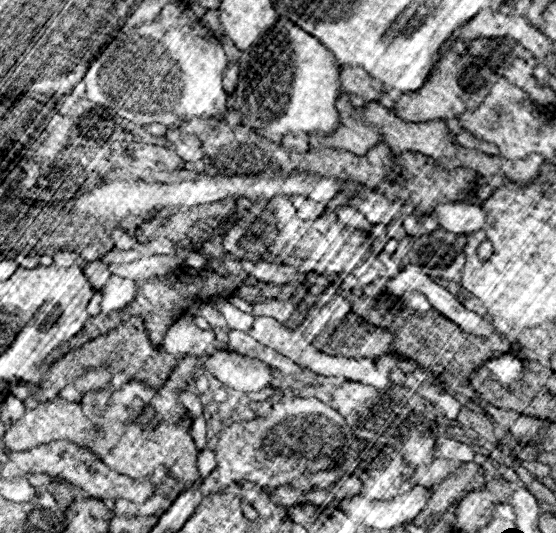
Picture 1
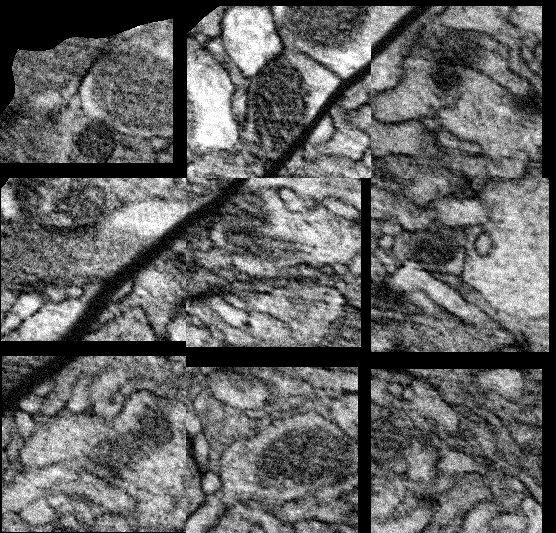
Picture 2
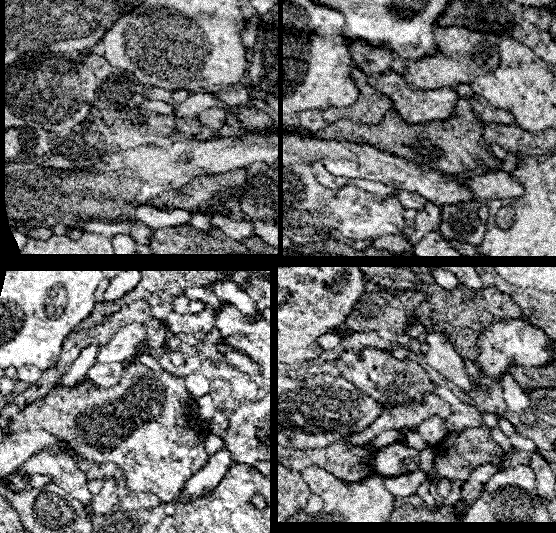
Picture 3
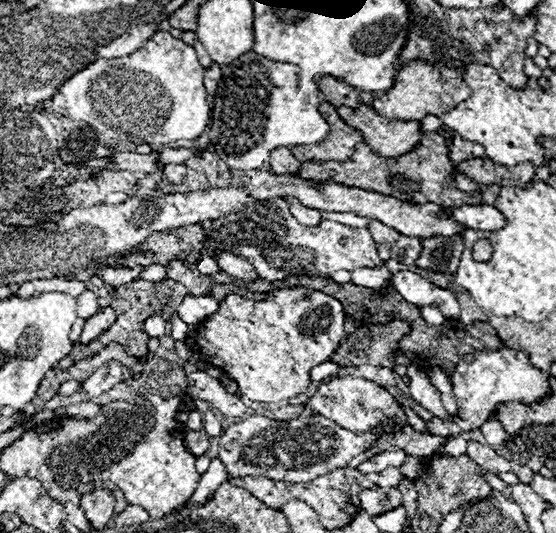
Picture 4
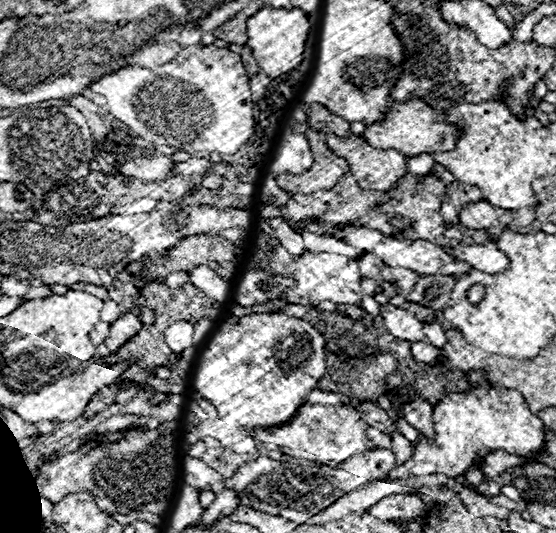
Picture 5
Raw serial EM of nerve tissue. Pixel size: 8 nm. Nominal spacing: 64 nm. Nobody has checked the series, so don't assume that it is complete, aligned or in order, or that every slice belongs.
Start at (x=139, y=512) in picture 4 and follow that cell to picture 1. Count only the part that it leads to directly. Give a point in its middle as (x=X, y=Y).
(x=137, y=528)

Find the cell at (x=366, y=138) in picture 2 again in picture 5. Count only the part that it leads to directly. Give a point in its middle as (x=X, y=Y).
(x=328, y=170)

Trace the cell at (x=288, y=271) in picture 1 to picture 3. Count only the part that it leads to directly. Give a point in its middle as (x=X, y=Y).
(x=268, y=233)

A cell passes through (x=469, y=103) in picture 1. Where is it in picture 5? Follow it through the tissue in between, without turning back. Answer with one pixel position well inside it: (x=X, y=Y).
(x=414, y=128)

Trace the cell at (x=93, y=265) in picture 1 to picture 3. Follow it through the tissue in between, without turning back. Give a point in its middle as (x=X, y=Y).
(x=124, y=247)

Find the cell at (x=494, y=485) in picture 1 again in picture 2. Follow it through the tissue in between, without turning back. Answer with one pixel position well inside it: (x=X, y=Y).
(x=475, y=529)

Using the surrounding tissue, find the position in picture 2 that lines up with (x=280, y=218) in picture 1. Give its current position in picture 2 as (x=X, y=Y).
(x=267, y=211)

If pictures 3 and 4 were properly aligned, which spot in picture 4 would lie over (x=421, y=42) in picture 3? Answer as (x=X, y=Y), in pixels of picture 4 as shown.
(x=392, y=74)

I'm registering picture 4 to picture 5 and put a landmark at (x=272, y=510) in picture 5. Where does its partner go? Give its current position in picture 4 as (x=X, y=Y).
(x=264, y=472)

